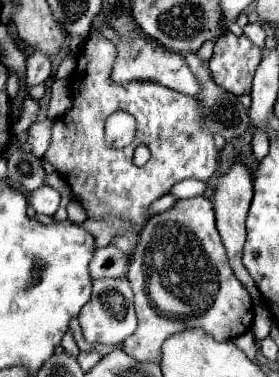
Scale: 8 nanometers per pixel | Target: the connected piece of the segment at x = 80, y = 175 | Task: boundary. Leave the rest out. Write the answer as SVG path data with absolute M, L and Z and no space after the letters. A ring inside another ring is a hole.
M93 31L83 45L73 73L73 79L79 79L73 81L75 103L53 123L53 139L45 159L67 179L73 195L81 199L89 217L125 217L141 231L141 225L149 219L145 213L149 203L167 195L171 187L183 179L193 177L207 181L215 173L217 149L213 135L201 129L203 111L197 99L149 81L131 81L129 85L113 83L109 73L115 57L117 51L113 43ZM113 111L127 111L137 119L137 135L125 149L115 149L105 143L103 123ZM139 143L151 149L151 159L143 167L133 163L133 151Z

